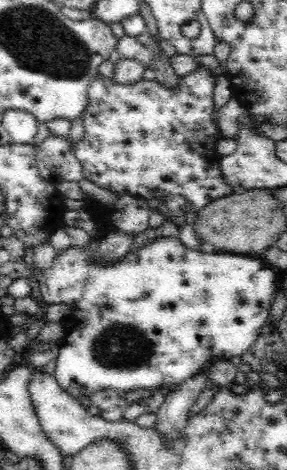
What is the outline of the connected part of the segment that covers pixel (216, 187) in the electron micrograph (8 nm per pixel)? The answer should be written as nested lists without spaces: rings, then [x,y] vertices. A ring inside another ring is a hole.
[[[200,66],[198,72],[192,72],[192,74],[188,74],[188,76],[180,77],[179,81],[180,84],[178,84],[175,89],[168,89],[168,87],[161,85],[159,81],[156,80],[142,79],[136,81],[136,84],[124,85],[115,84],[114,81],[110,80],[108,77],[98,74],[96,78],[91,80],[90,86],[87,88],[87,106],[82,116],[85,134],[83,138],[76,143],[75,152],[73,154],[76,155],[76,158],[81,162],[81,166],[84,167],[84,176],[86,179],[91,180],[101,187],[109,187],[112,191],[119,193],[126,192],[132,197],[144,199],[150,208],[157,208],[162,212],[166,220],[172,220],[174,224],[182,228],[185,224],[185,210],[199,211],[213,200],[232,194],[233,190],[222,180],[220,169],[218,168],[220,155],[216,152],[216,144],[218,144],[222,136],[211,120],[213,107],[212,91],[215,79],[209,74],[208,69],[204,66]],[[167,210],[171,211],[170,215],[173,216],[172,218],[165,213]]]

